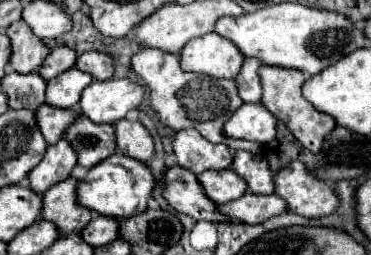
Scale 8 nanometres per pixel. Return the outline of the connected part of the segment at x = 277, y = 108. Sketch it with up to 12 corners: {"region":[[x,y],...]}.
{"region":[[262,66],[262,106],[310,152],[336,126],[300,70]]}

